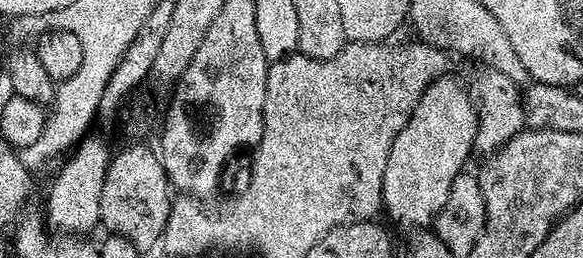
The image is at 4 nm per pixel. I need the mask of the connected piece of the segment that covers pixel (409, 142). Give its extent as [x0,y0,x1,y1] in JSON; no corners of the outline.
[383,77,479,233]

